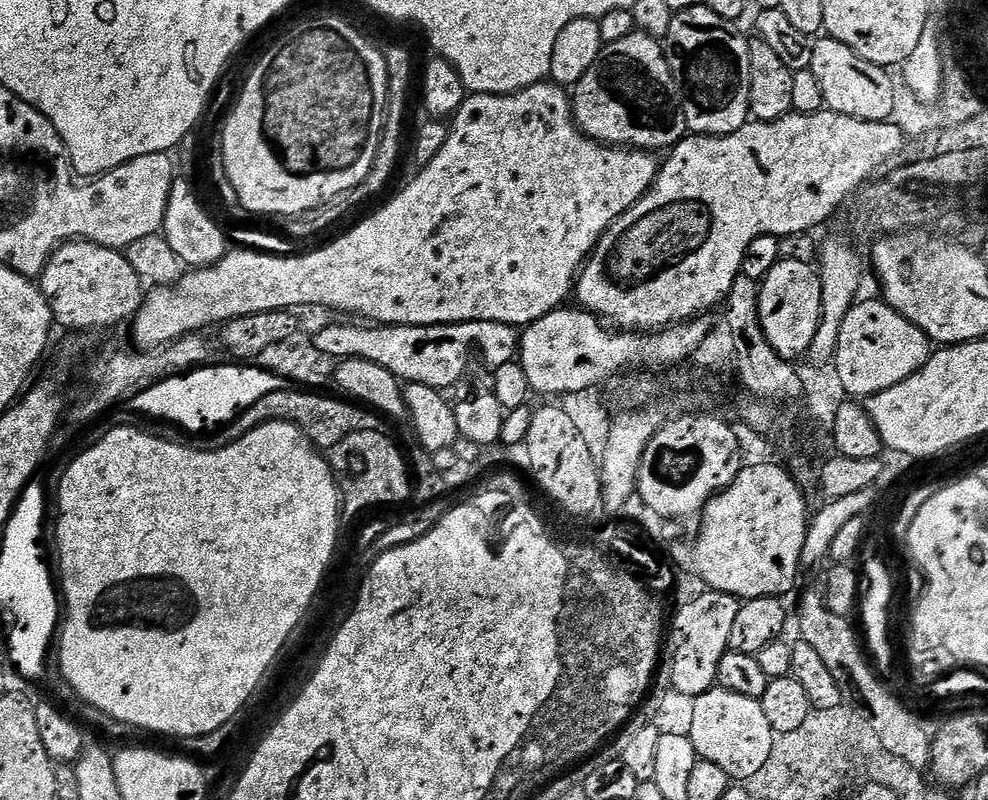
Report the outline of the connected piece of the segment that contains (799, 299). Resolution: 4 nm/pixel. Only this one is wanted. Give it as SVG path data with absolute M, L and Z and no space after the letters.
M780 260L768 273L760 284L760 321L762 330L774 346L774 350L783 360L799 361L799 356L809 351L814 342L814 334L818 334L820 316L824 312L824 281L821 280L819 271L812 268L804 260Z

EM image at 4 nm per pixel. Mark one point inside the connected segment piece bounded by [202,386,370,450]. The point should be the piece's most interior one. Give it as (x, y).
(325, 421)

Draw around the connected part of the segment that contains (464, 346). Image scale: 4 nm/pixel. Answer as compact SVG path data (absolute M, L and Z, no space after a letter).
M341 322L332 323L330 326L322 330L321 333L313 335L310 342L314 347L317 347L323 354L328 354L333 357L336 362L341 360L369 360L370 362L378 362L378 366L386 366L386 370L390 370L390 374L394 374L402 382L408 384L425 384L437 390L445 390L451 384L456 384L464 376L464 363L468 360L468 355L471 354L472 348L480 348L480 352L484 355L484 360L489 364L492 370L501 368L504 364L511 364L517 359L518 356L518 332L515 327L501 326L498 324L489 324L487 322L469 322L466 324L434 324L431 326L413 326L411 324L397 324L395 326L365 326L360 322L352 322L356 324L341 324Z

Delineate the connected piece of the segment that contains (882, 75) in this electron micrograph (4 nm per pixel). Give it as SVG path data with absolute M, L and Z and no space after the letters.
M831 38L817 39L812 49L814 58L810 70L818 78L824 103L831 111L859 120L890 121L897 85L888 77L887 67L866 62L850 46Z

